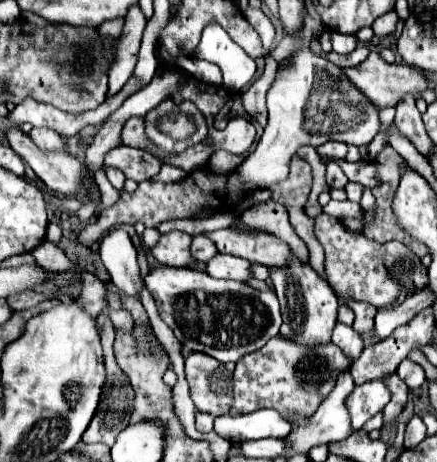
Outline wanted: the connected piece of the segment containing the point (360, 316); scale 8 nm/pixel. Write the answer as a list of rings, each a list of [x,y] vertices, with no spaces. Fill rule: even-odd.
[[[343,301],[343,303],[347,303],[347,305],[353,309],[353,313],[355,313],[355,323],[353,323],[353,327],[355,327],[357,333],[363,335],[363,333],[367,333],[367,331],[373,329],[373,319],[375,319],[375,313],[377,313],[375,307],[363,305],[363,303],[359,303],[359,301]]]

